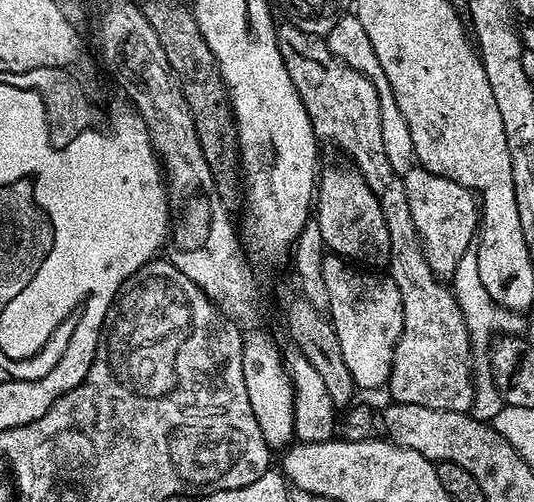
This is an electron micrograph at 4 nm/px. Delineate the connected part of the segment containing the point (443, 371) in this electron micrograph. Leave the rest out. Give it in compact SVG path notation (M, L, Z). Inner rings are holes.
M292 23L284 24L277 25L279 55L283 55L283 67L287 67L287 75L291 75L291 83L295 83L295 91L299 91L303 107L307 107L307 115L311 119L318 142L330 141L350 157L346 158L361 172L367 187L371 187L375 199L379 199L379 207L383 207L383 219L387 219L387 275L393 280L395 287L399 287L399 295L403 295L403 331L395 347L387 392L399 404L419 404L420 407L469 413L473 407L475 392L475 350L469 342L467 323L463 319L463 311L459 311L459 303L452 288L442 278L436 277L427 263L415 219L411 219L411 203L407 203L404 176L397 173L387 159L383 148L383 130L379 123L379 95L368 77L340 61L329 50L329 42L324 36L303 31Z

